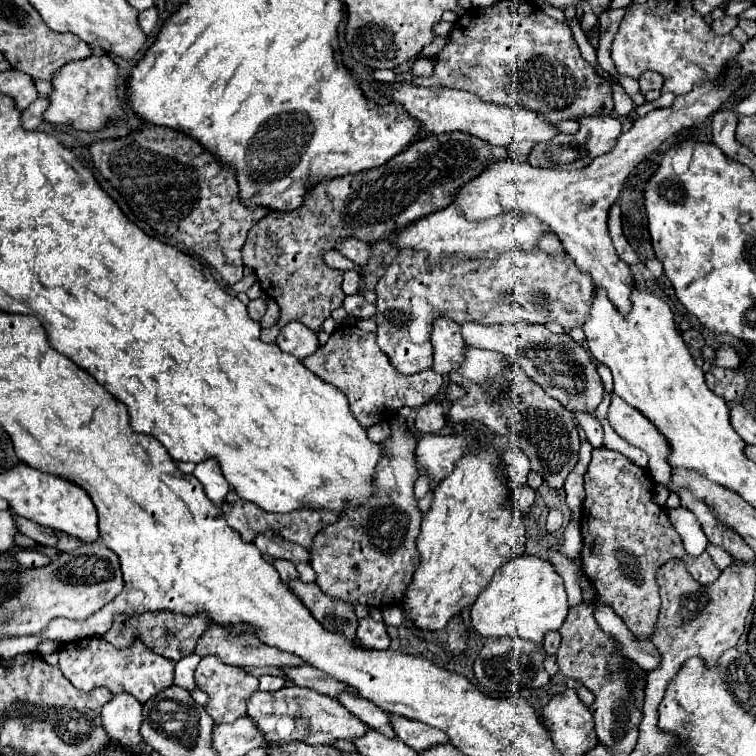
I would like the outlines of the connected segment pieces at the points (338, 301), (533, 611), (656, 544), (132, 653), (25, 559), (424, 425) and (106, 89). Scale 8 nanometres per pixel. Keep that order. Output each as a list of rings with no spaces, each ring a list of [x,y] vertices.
[[[466,132],[428,136],[416,144],[410,144],[404,152],[400,152],[398,156],[394,156],[392,160],[388,160],[386,164],[374,170],[362,170],[358,174],[348,174],[348,176],[334,178],[330,182],[326,180],[314,186],[306,194],[306,200],[298,210],[270,212],[260,222],[256,222],[248,232],[246,244],[242,246],[242,262],[244,266],[254,270],[264,294],[276,300],[276,304],[280,306],[280,320],[272,328],[262,330],[262,340],[276,342],[278,330],[282,330],[292,320],[298,320],[306,324],[310,330],[320,332],[322,322],[330,316],[330,312],[342,306],[344,292],[340,286],[342,286],[344,272],[328,268],[328,264],[322,260],[322,256],[334,248],[334,240],[344,240],[346,236],[366,240],[368,244],[384,240],[386,236],[390,236],[390,232],[406,228],[406,224],[410,224],[412,220],[420,220],[422,216],[428,216],[432,212],[438,212],[440,208],[446,208],[452,202],[452,194],[464,182],[478,176],[486,168],[488,160],[492,158],[504,160],[506,156],[508,156],[508,148],[486,144],[486,140],[480,140]]]
[[[520,556],[498,568],[492,582],[478,596],[470,610],[470,622],[482,638],[524,638],[542,642],[550,630],[560,630],[568,614],[566,590],[560,574],[536,556]]]
[[[606,448],[594,450],[588,470],[584,474],[584,492],[586,492],[586,498],[582,504],[582,520],[580,520],[582,536],[584,536],[582,570],[586,574],[586,578],[594,584],[594,588],[598,590],[598,600],[602,604],[610,604],[614,608],[614,612],[626,622],[626,626],[630,628],[630,632],[636,638],[640,638],[640,640],[650,638],[654,624],[656,624],[658,608],[660,608],[660,594],[658,594],[658,586],[654,582],[654,572],[664,562],[668,562],[670,558],[684,560],[688,564],[688,570],[692,572],[694,580],[698,580],[700,584],[712,584],[720,576],[720,570],[716,568],[716,564],[712,562],[710,556],[694,558],[684,550],[682,538],[674,530],[666,510],[652,502],[654,486],[652,486],[648,470],[638,468],[624,454],[620,454],[616,450],[606,450]]]
[[[86,638],[80,642],[64,644],[60,650],[60,672],[76,684],[78,690],[90,692],[94,688],[108,688],[112,694],[132,694],[140,704],[172,686],[174,662],[150,652],[144,644],[134,642],[126,650],[114,648],[104,638]]]
[[[18,550],[16,552],[16,560],[24,566],[24,568],[40,568],[40,566],[46,566],[50,564],[50,556],[48,554],[42,554],[38,550]]]
[[[432,398],[426,402],[426,406],[420,406],[420,410],[416,412],[416,428],[422,434],[432,434],[442,430],[446,424],[446,416],[444,416],[444,406],[440,404],[438,398]]]
[[[88,56],[84,60],[68,62],[52,76],[52,92],[46,96],[50,100],[44,120],[58,126],[72,126],[76,130],[100,130],[108,120],[122,118],[120,100],[116,94],[116,64],[108,56]]]

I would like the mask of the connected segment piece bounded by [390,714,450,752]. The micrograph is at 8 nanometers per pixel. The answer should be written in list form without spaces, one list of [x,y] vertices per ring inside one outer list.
[[[390,714],[390,720],[392,720],[396,736],[404,744],[408,744],[410,748],[414,748],[416,752],[424,752],[426,748],[450,742],[450,738],[446,736],[446,732],[442,732],[438,728],[432,728],[432,726],[426,726],[422,722],[408,720],[408,718],[394,716],[394,714]]]

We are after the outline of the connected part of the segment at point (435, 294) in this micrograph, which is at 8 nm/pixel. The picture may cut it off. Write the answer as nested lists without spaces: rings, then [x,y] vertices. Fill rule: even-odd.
[[[534,248],[534,252],[506,252],[494,260],[446,260],[446,264],[430,264],[422,252],[398,252],[396,260],[376,284],[378,312],[374,320],[378,324],[378,346],[382,352],[386,352],[392,366],[400,374],[416,374],[432,366],[430,324],[434,324],[438,316],[444,316],[444,310],[446,318],[458,324],[514,324],[524,320],[528,324],[556,322],[564,330],[570,330],[586,322],[592,292],[594,282],[574,264],[574,260],[570,260],[566,252],[548,254],[540,248]]]

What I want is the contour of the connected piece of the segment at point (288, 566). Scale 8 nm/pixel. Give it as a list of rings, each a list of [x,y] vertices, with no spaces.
[[[272,560],[272,566],[276,568],[276,572],[280,574],[282,582],[290,582],[294,578],[298,578],[298,572],[296,572],[296,566],[288,560]]]

